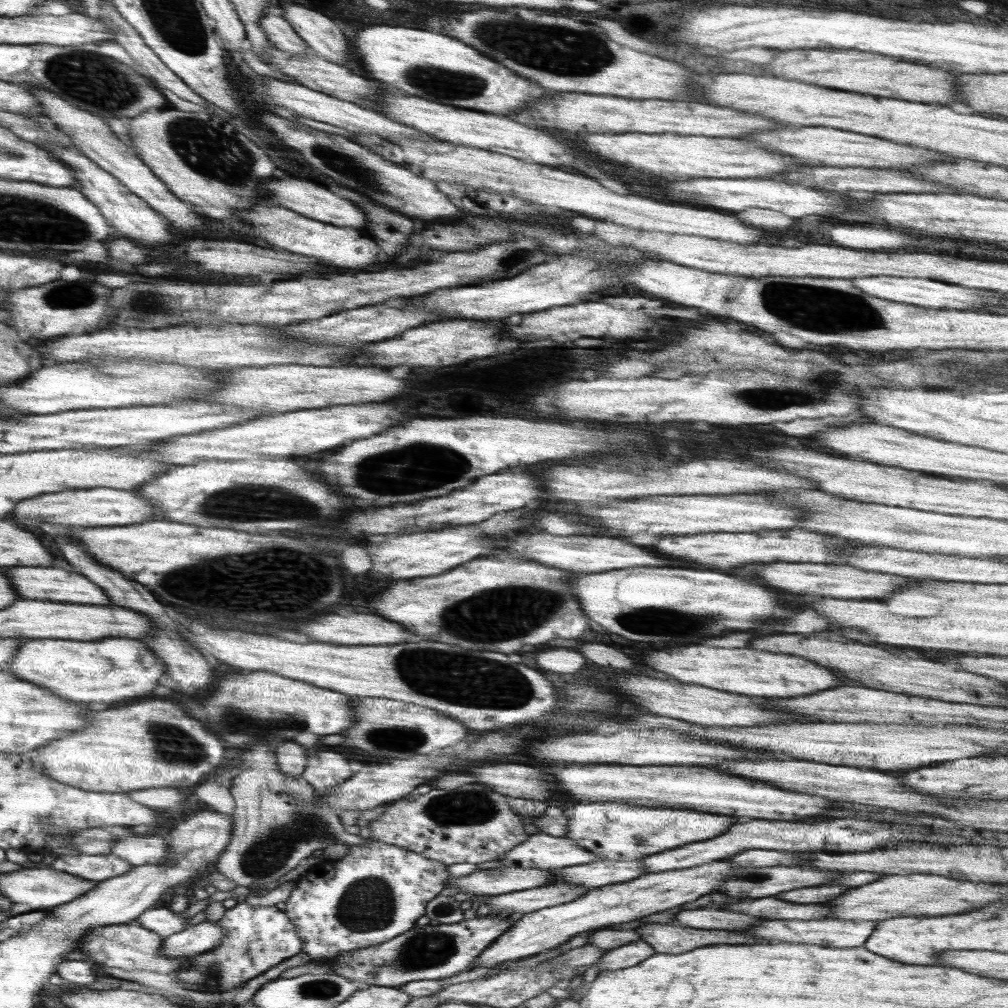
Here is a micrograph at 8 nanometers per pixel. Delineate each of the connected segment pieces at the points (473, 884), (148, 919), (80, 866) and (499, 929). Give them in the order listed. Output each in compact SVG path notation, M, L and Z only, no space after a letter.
M480 868L468 876L451 877L448 886L458 886L462 892L476 894L508 894L516 890L538 888L554 880L554 872L540 868Z
M159 905L145 910L138 918L138 922L146 929L164 938L186 929L188 919L172 912L169 907Z
M112 853L105 855L61 855L50 864L52 868L74 874L88 880L105 881L122 876L134 868L130 861L124 860Z
M482 916L464 922L438 924L424 927L414 926L389 941L366 948L340 953L329 959L314 961L328 968L330 972L346 978L360 980L371 986L397 987L408 982L443 979L468 970L474 959L482 953L492 941L512 928L514 922L500 920L496 916Z

